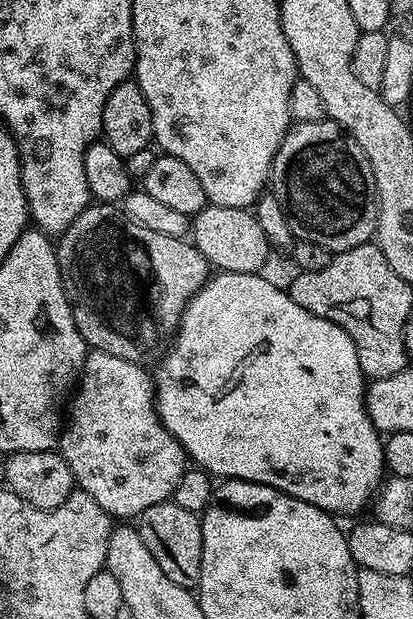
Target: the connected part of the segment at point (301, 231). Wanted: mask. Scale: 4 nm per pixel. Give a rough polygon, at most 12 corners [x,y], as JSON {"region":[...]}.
{"region":[[293,122],[270,191],[297,240],[339,253],[375,236],[362,145]]}

